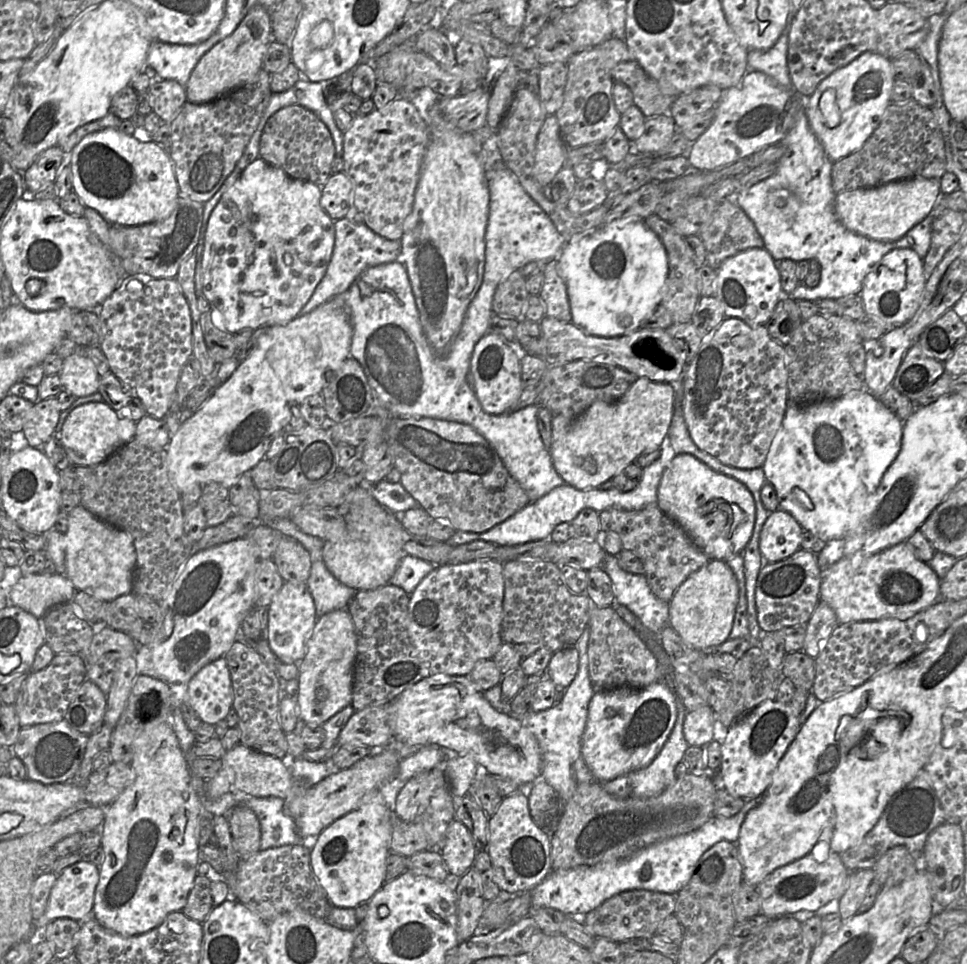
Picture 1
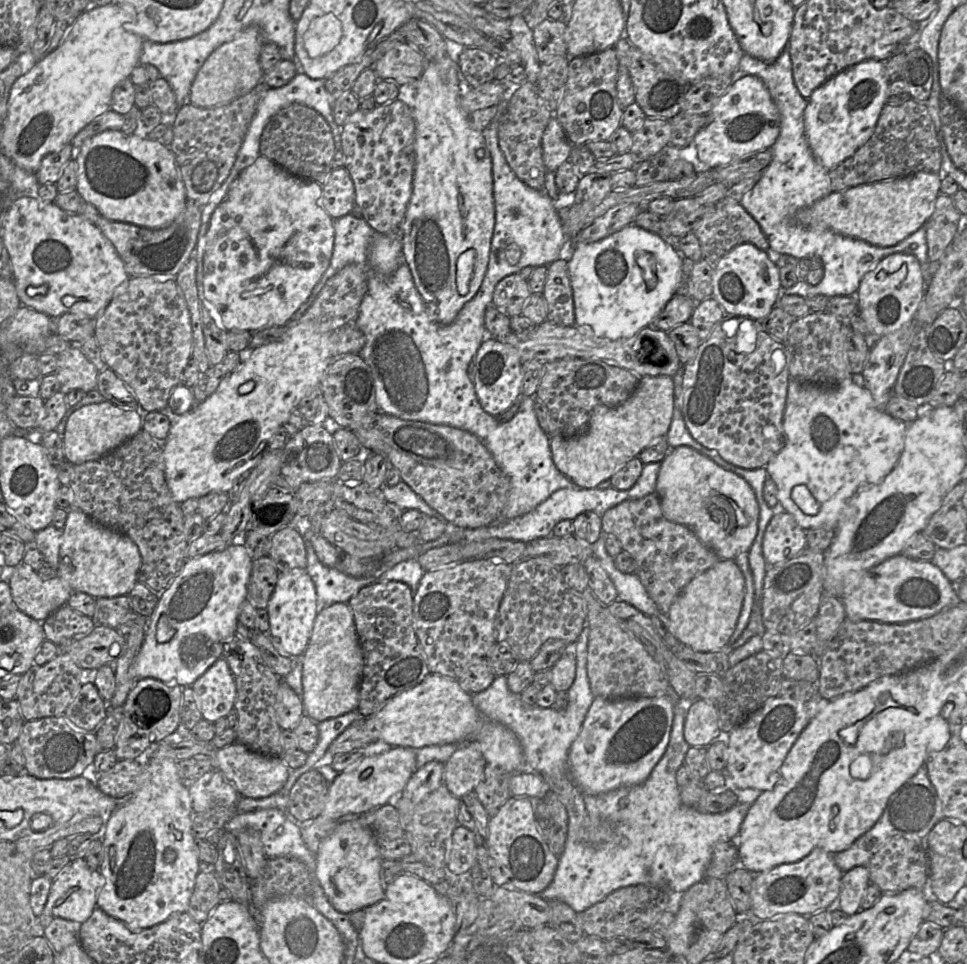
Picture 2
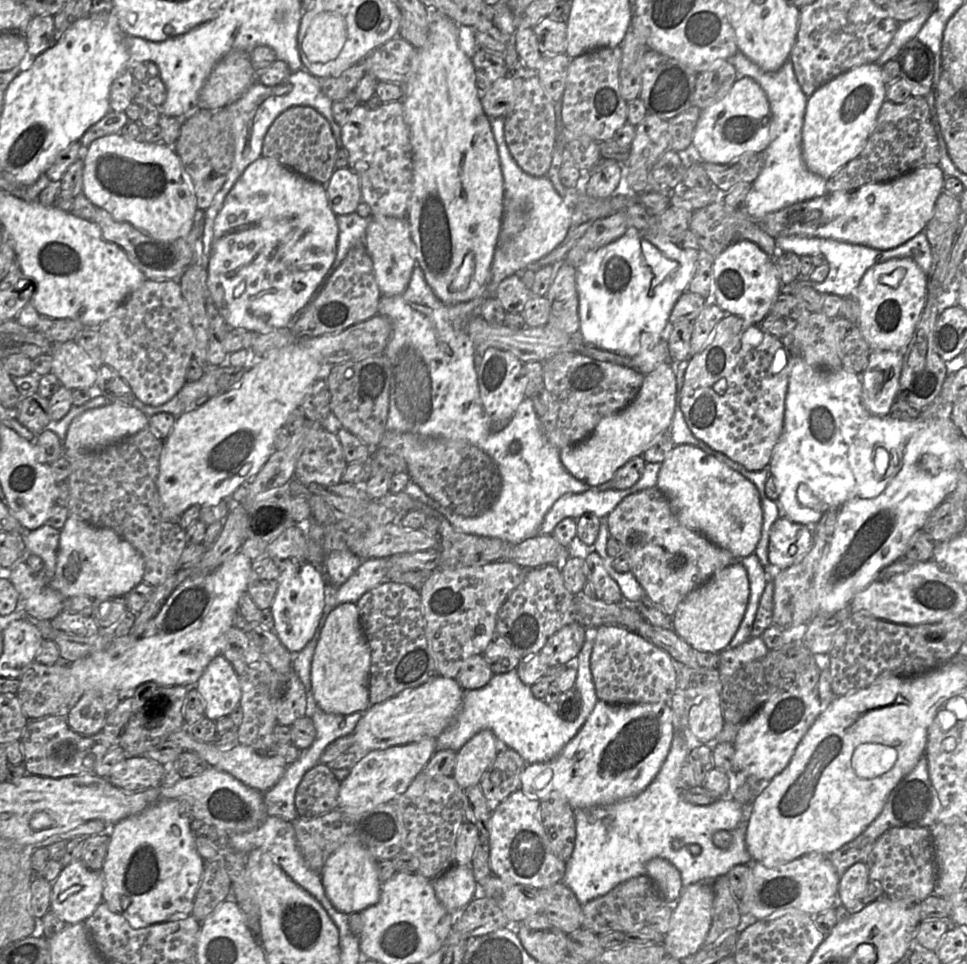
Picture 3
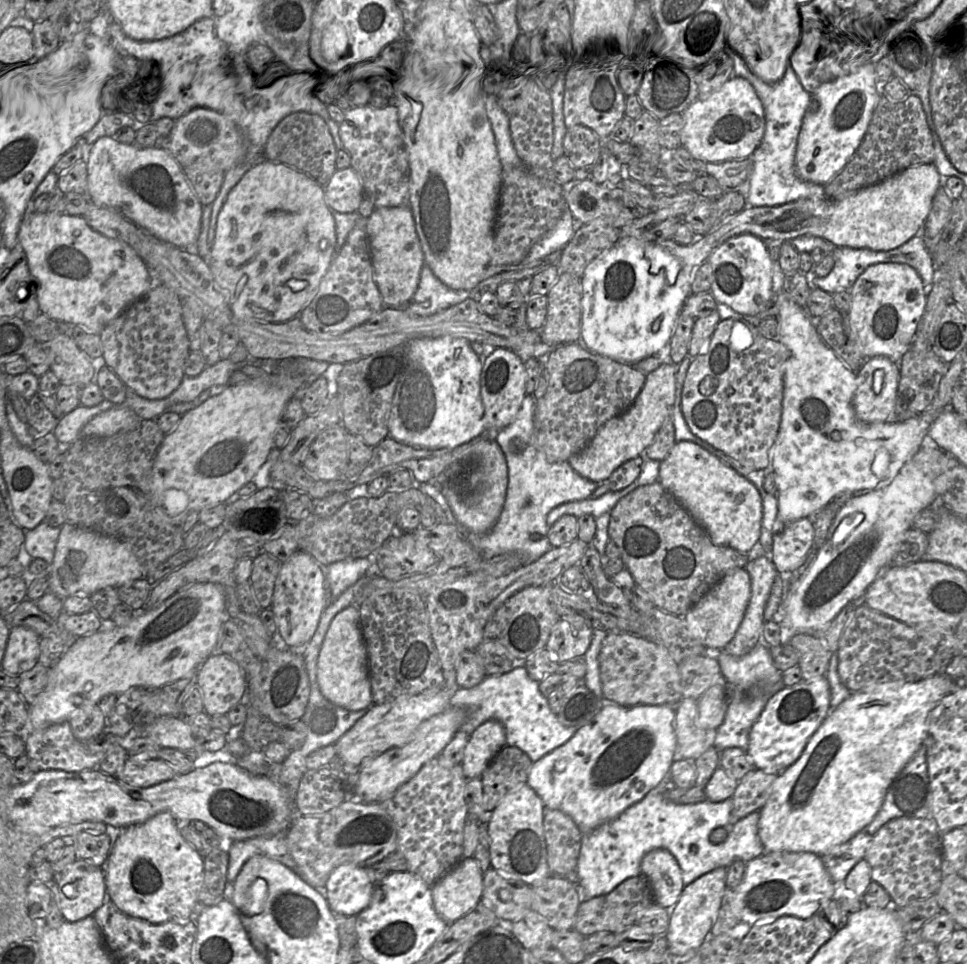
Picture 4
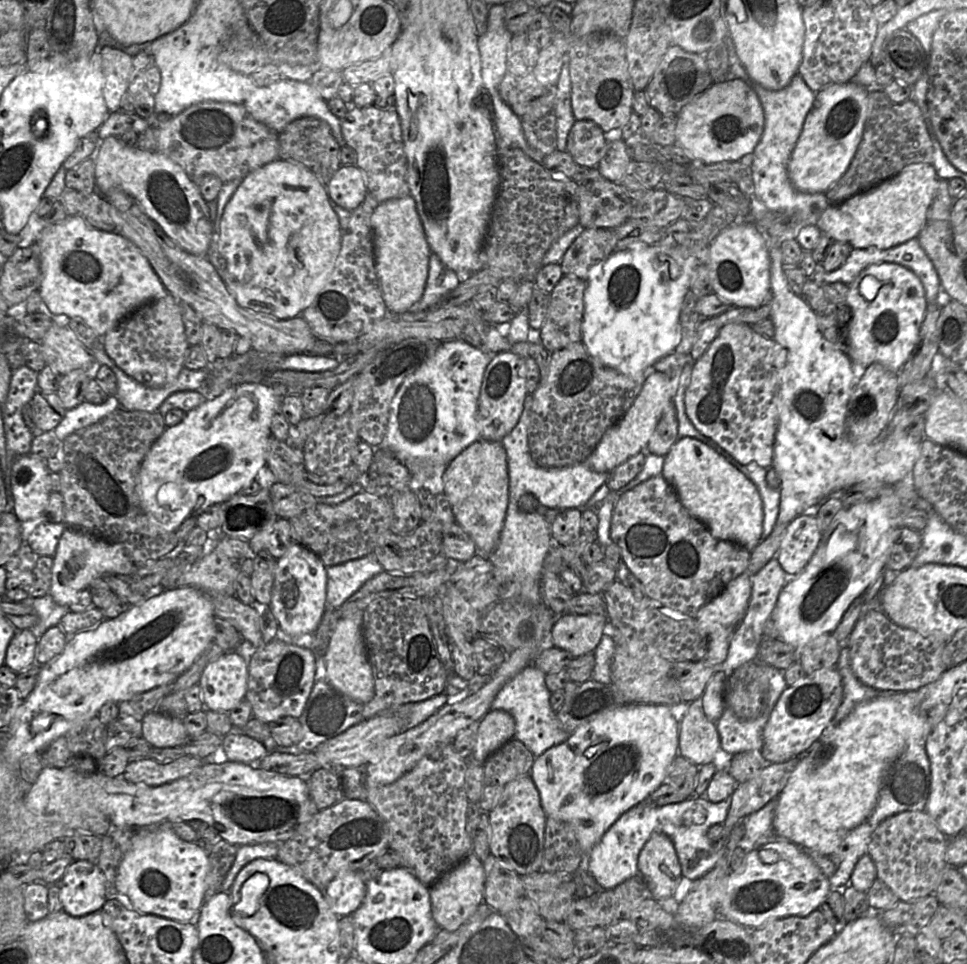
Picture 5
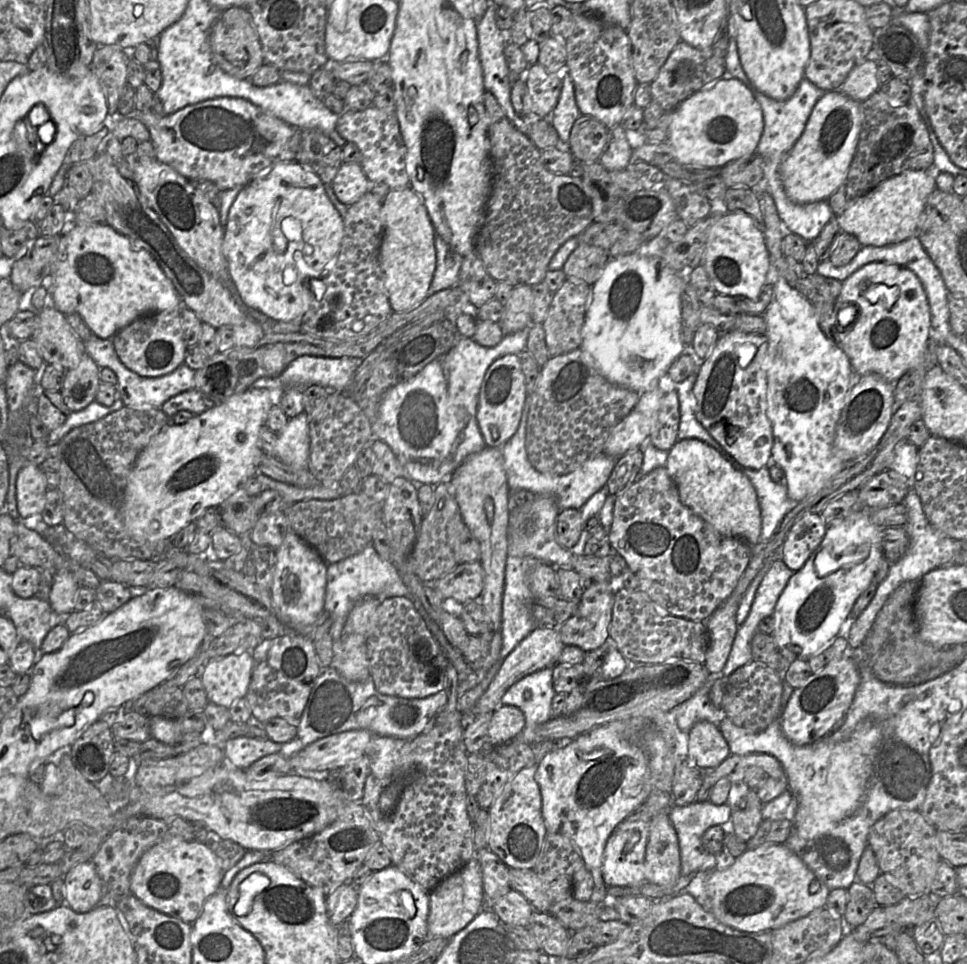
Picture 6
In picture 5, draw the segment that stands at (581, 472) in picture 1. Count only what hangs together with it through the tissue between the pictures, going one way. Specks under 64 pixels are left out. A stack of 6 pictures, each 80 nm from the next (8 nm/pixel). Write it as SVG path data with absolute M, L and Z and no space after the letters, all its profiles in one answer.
M656 371L648 375L633 405L625 415L602 436L594 451L584 460L584 464L601 473L611 473L617 466L647 450L648 442L668 405L673 404L679 376L669 377Z

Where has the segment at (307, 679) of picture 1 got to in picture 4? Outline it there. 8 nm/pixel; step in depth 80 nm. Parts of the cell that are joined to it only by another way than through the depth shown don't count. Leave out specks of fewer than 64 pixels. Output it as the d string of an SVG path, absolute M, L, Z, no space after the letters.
M349 606L332 619L317 659L317 683L331 703L350 711L372 706L367 651L363 641L357 606Z

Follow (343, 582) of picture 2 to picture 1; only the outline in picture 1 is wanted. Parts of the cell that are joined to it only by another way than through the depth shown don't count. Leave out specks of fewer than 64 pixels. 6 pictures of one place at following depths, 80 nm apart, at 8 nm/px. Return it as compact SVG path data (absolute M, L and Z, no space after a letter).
M311 561L307 580L308 590L313 598L316 616L347 609L357 591L340 583L326 568L323 561Z

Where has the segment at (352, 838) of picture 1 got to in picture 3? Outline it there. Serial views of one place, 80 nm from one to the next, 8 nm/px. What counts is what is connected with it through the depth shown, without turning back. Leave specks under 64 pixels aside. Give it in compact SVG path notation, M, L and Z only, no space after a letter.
M345 842L335 852L333 852L330 855L330 857L327 859L327 861L320 873L320 876L321 876L321 881L322 881L322 885L324 887L326 896L335 909L337 909L338 911L340 911L342 913L350 915L350 914L356 913L356 912L361 913L366 908L378 903L380 896L381 896L381 885L380 885L379 878L378 878L377 868L376 868L377 861L380 861L380 860L375 860L374 857L370 854L370 852L359 842Z

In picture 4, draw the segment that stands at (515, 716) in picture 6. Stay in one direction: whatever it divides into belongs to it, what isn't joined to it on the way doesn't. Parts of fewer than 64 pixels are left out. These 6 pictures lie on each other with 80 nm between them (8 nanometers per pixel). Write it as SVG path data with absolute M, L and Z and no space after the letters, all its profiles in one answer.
M497 720L479 725L469 736L460 763L465 778L481 777L495 755L506 745L505 729Z

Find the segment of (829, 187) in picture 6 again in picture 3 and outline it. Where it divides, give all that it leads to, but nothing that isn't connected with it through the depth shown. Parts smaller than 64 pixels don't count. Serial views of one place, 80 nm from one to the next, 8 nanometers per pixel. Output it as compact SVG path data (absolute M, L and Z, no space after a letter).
M870 63L834 77L808 97L802 129L802 156L810 171L828 180L860 154L886 100L887 86L882 67Z

